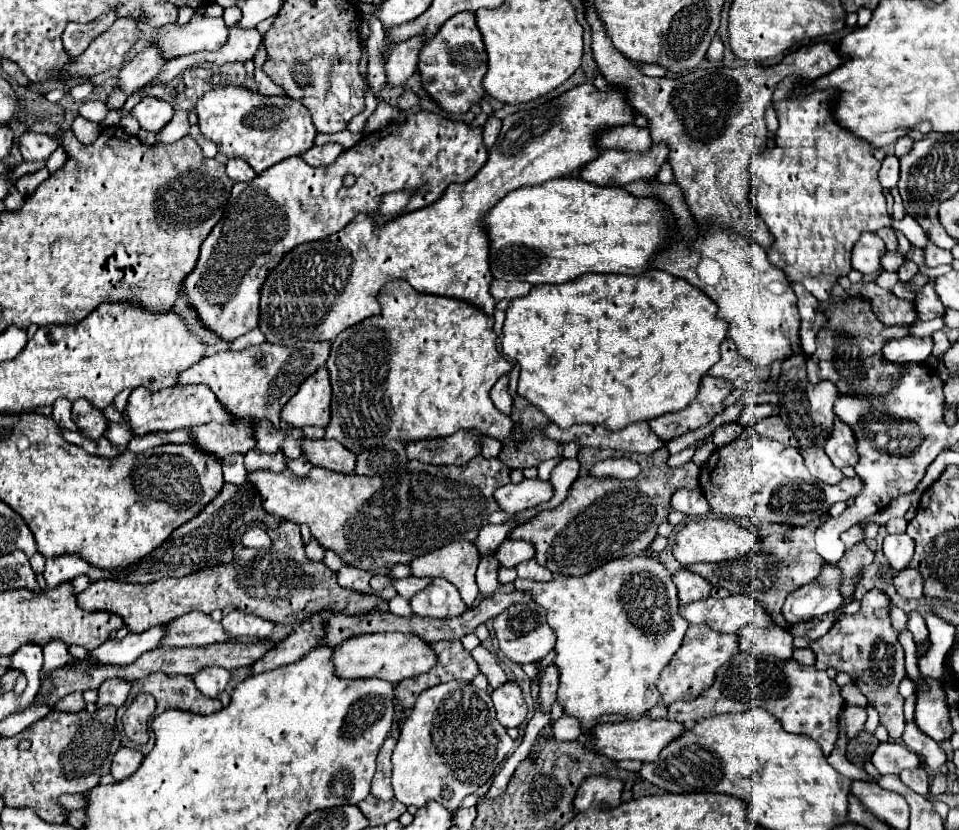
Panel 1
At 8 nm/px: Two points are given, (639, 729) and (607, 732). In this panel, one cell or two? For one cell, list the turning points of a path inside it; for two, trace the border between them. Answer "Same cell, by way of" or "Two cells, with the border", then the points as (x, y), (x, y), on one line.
Same cell, by way of (615, 740)

